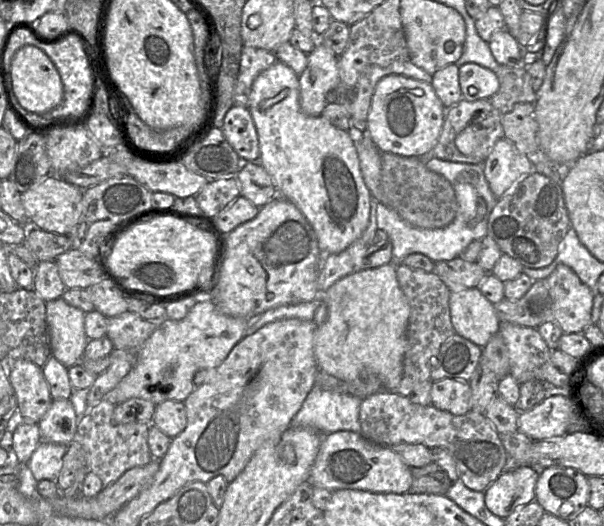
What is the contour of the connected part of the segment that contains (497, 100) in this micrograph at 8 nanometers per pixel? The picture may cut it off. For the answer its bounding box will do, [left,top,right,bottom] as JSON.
[489,64,536,115]

